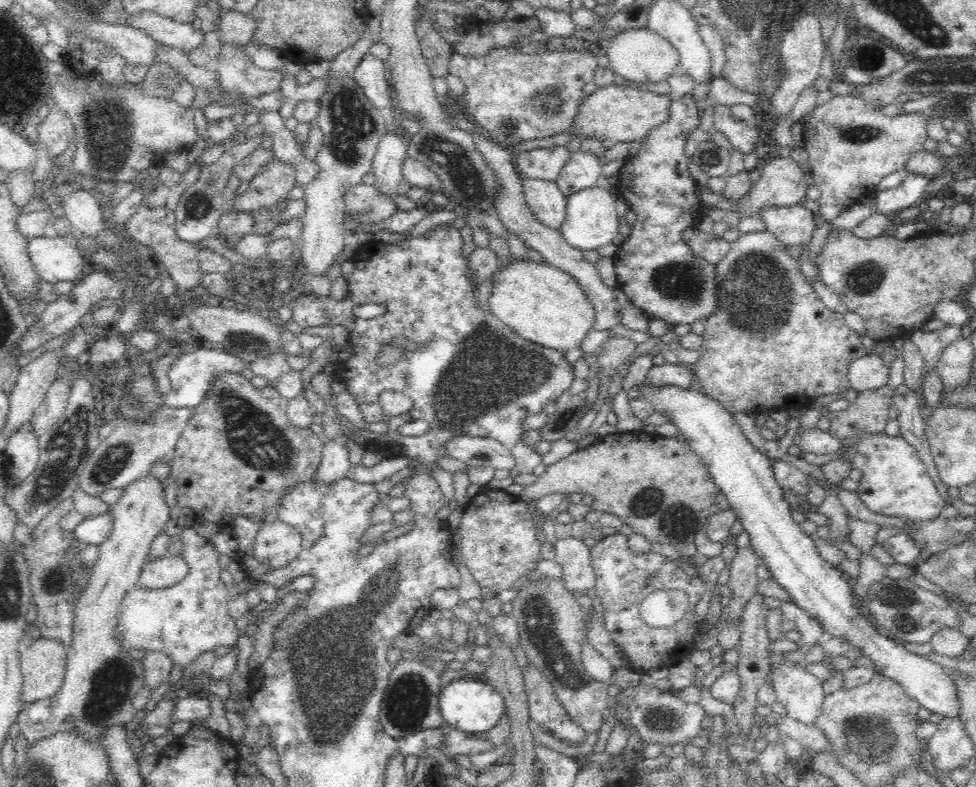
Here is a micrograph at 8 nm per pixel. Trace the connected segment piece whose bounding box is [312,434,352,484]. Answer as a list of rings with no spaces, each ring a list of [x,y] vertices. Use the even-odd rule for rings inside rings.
[[[342,434],[342,438],[328,440],[324,444],[322,464],[320,464],[320,468],[312,480],[334,484],[340,478],[348,478],[348,470],[352,468],[352,464],[350,464],[350,456],[346,450],[346,442],[348,442],[348,438]]]

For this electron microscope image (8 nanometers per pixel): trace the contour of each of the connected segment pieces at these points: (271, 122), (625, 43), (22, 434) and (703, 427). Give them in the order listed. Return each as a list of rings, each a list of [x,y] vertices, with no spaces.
[[[260,110],[258,118],[260,118],[258,124],[266,130],[264,134],[272,138],[274,158],[294,166],[294,174],[296,174],[296,184],[298,186],[304,188],[306,184],[310,184],[320,174],[320,168],[316,164],[316,160],[310,160],[310,158],[306,158],[302,154],[302,148],[294,140],[294,134],[290,130],[286,130],[286,126],[284,126],[286,120],[280,116],[280,112]]]
[[[632,28],[622,34],[618,34],[610,46],[608,46],[608,60],[610,60],[610,70],[620,74],[622,78],[630,82],[646,82],[646,84],[658,84],[660,80],[668,80],[672,74],[680,72],[680,54],[672,46],[670,40],[658,36],[656,32],[648,28]]]
[[[24,424],[18,432],[8,438],[8,470],[14,476],[14,486],[22,484],[34,470],[40,460],[40,440],[34,436],[32,424]]]
[[[640,384],[632,388],[632,396],[642,396],[654,406],[654,410],[668,418],[670,424],[678,428],[684,440],[690,444],[692,452],[708,466],[716,486],[726,494],[736,518],[742,522],[744,530],[750,534],[750,548],[764,560],[764,566],[772,574],[774,582],[782,586],[798,608],[806,610],[808,616],[822,624],[822,630],[832,636],[846,638],[856,650],[862,650],[866,658],[874,662],[876,676],[886,676],[898,682],[904,692],[916,700],[922,708],[932,714],[958,718],[960,700],[956,694],[956,684],[940,664],[934,664],[928,656],[910,654],[904,644],[884,638],[870,618],[860,616],[858,604],[854,602],[852,582],[842,578],[842,570],[834,568],[822,560],[816,542],[802,532],[802,528],[792,520],[792,508],[782,496],[782,486],[778,484],[772,460],[760,454],[750,440],[742,434],[742,428],[730,412],[726,412],[718,402],[710,400],[694,388],[682,390],[674,386],[648,386]]]

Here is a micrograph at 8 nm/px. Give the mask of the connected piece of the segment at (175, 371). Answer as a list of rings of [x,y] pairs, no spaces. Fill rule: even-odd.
[[[202,346],[196,352],[180,356],[178,360],[174,360],[174,364],[170,366],[170,372],[168,372],[172,390],[170,390],[170,394],[164,396],[166,408],[170,408],[170,410],[196,410],[206,400],[206,390],[210,388],[210,384],[214,382],[214,378],[220,372],[240,374],[244,370],[244,366],[248,366],[248,364],[242,358],[236,358],[226,352],[218,352],[218,350],[208,350]]]

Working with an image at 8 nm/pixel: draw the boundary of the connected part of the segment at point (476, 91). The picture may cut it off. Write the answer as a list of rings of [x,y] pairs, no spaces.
[[[504,46],[486,56],[454,54],[450,60],[450,74],[458,76],[464,84],[466,94],[460,100],[468,118],[512,156],[512,146],[526,140],[550,138],[572,126],[584,98],[584,86],[594,80],[596,70],[596,56],[566,50],[564,46],[560,50],[548,46],[536,54],[524,54],[516,46]]]

